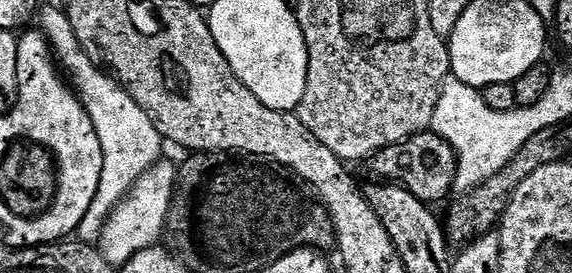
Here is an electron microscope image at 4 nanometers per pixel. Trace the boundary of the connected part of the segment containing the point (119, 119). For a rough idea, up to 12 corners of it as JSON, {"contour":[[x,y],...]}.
{"contour":[[82,56],[71,85],[99,141],[86,243],[149,168],[163,138],[147,111]]}

